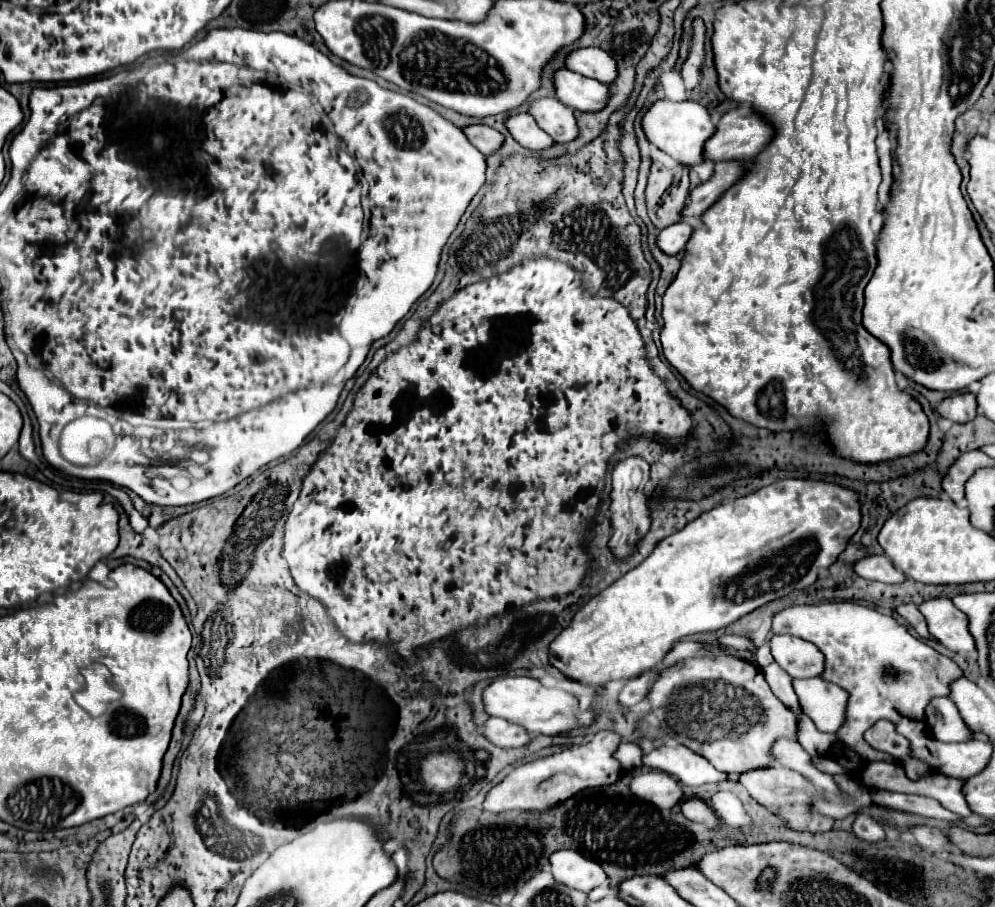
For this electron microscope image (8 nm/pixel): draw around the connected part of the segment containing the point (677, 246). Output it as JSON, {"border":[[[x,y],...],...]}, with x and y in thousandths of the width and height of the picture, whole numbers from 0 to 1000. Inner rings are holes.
{"border":[[[679,245],[679,247],[663,254],[663,258],[661,258],[661,271],[669,280],[681,280],[691,269],[695,256],[697,254],[695,254],[695,249],[691,245]]]}

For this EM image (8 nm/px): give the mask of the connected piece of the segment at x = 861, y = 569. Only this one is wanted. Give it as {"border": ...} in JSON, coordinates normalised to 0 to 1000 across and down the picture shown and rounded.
{"border":[[[872,613],[868,617],[862,617],[858,628],[866,637],[882,639],[882,642],[890,642],[890,644],[905,644],[905,642],[913,639],[911,633],[901,628],[898,622],[890,613]]]}

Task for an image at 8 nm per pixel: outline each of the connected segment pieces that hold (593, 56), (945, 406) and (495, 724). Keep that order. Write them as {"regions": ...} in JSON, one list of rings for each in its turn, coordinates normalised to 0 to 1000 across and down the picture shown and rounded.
{"regions":[[[[585,53],[575,57],[569,66],[569,73],[571,77],[597,86],[605,93],[617,93],[621,86],[619,66],[613,64],[613,60],[603,53]]],[[[975,432],[953,437],[945,443],[943,454],[945,454],[947,461],[953,461],[957,465],[975,465],[983,456],[981,437],[975,434]]],[[[492,792],[484,800],[484,809],[503,825],[523,825],[533,818],[533,811],[525,800],[519,800],[507,792]]]]}

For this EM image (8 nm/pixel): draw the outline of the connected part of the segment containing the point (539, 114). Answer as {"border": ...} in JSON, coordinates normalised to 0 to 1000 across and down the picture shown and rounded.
{"border":[[[541,108],[533,117],[533,126],[541,139],[549,143],[559,157],[575,157],[583,150],[577,123],[557,108]]]}

